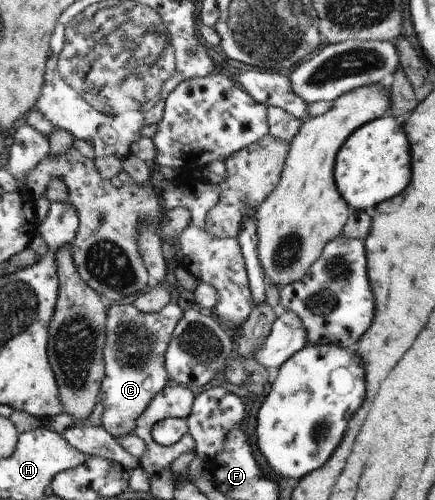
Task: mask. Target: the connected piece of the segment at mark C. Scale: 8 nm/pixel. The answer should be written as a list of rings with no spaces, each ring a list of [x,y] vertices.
[[[114,303],[106,311],[103,348],[105,377],[101,384],[104,411],[100,417],[100,426],[117,441],[133,434],[137,420],[144,414],[146,407],[170,385],[165,356],[173,340],[173,332],[181,320],[182,309],[176,303],[149,313],[131,304]]]

